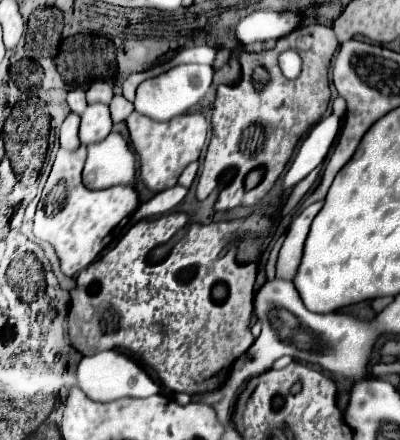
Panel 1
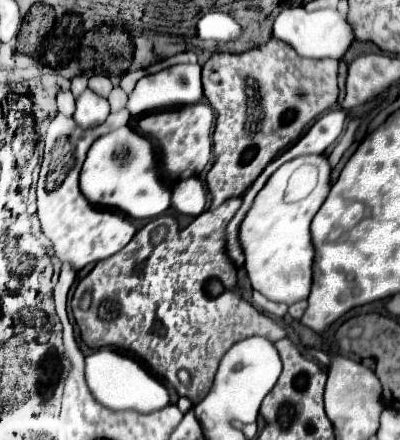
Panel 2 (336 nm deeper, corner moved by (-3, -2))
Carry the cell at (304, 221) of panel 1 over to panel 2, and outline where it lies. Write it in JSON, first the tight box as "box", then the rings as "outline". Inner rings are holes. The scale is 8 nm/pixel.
{"box":[239,155,331,305],"outline":[[[303,155],[301,159],[283,163],[257,193],[239,225],[247,277],[251,287],[269,301],[291,305],[309,297],[311,265],[315,257],[309,225],[329,195],[329,175],[331,165],[325,155]]]}

